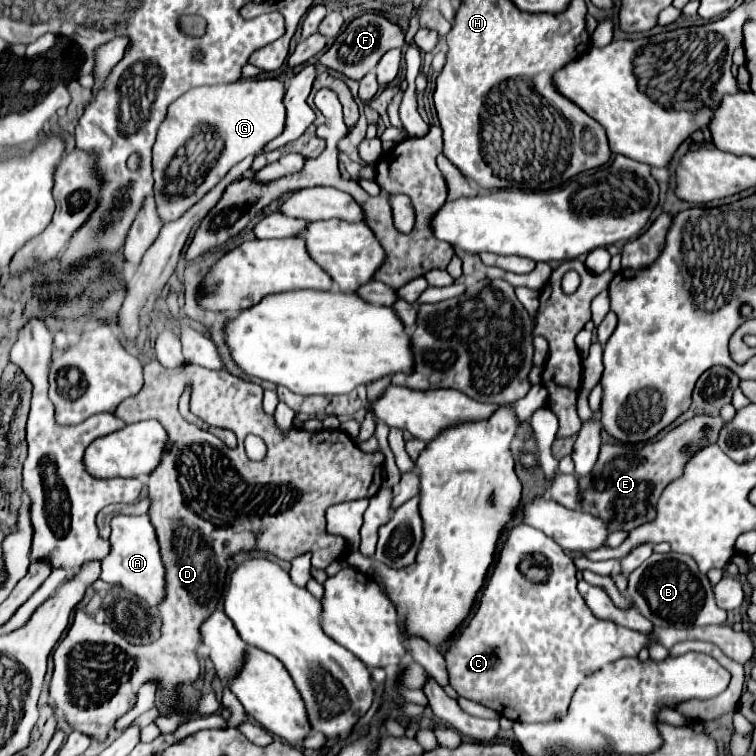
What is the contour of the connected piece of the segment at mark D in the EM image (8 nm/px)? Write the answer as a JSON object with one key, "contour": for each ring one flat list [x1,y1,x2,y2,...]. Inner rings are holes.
{"contour":[[201,367,201,371,189,371,189,373,191,379,195,381,190,385,190,411,212,427,233,431,239,445,237,449,229,449,221,439,199,429,197,425,187,423,179,415,177,403,189,383,145,383,135,397,125,399,115,411,115,415,119,415,125,423,157,419,169,433,169,447,163,453,161,465,149,475,149,497,151,497,149,517,157,529,161,557,167,569,165,575,167,593,163,603,159,605,163,623,161,637,151,645,133,649,133,645,125,641,119,633,115,633,109,625,99,625,93,617,89,617,79,609,75,613,71,629,67,631,67,637,57,645,53,653,51,699,55,707,65,713,67,723,73,729,97,741,105,741,107,733,113,729,113,723,133,707,135,693,145,681,159,679,165,699,169,703,177,703,177,699,173,697,175,685,189,683,199,677,199,661,195,657,195,647,201,643,199,625,217,609,217,603,223,597,227,579,227,559,233,553,261,549,283,561,291,561,297,555,311,553,313,567,325,569,331,561,339,559,347,551,345,539,329,535,325,531,325,509,335,503,373,497,379,491,379,477,383,463,381,453,373,455,363,453,361,449,357,449,355,441,345,431,339,429,331,431,321,429,315,433,309,433,305,429,281,431,275,419,263,411,261,407,263,389,257,383,237,379,227,371,211,371,205,367],[249,433,255,433,265,441,267,457,263,461,251,461,245,455,243,441]]}

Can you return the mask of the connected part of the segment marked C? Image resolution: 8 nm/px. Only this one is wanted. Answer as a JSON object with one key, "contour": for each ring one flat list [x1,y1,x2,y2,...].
{"contour":[[513,525,503,533,499,543,497,561,491,567,485,587,471,613,471,619,453,635,453,639,443,649,447,663,449,685,467,699,473,699,501,717,521,723,547,723,553,719,563,719,569,709,573,691,581,685,581,679,599,671,603,663,613,663,623,657,637,657,641,649,649,649,651,643,661,643,665,649,671,649,679,641,709,641,715,643,729,659,745,663,753,655,753,641,745,631,733,631,727,625,709,625,709,627,691,627,691,629,673,629,673,627,653,627,651,635,625,629,613,621,603,621,593,615,583,597,577,591,575,565,569,555,545,533,527,527]]}

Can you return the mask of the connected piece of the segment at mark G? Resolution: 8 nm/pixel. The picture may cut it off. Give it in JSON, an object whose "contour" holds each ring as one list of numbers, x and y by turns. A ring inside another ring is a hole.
{"contour":[[241,79,235,83,221,85,205,85,195,87,189,93,183,93,171,107,165,121,159,127,157,141,153,145,153,177,155,177,155,203,157,215,163,223,171,223,179,219,189,207,193,207,205,193,209,193,227,171,243,161,247,155,255,155,263,149,265,143,281,135,285,127,285,105,283,105,285,83,277,79],[197,125,209,125,221,139,225,139,225,147,217,157,217,163,207,171,207,181,203,181,193,195,189,197,165,197,165,169,179,147,183,147,197,131]]}

